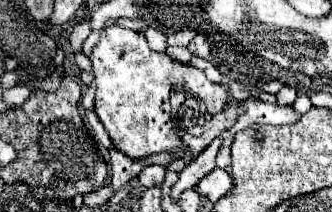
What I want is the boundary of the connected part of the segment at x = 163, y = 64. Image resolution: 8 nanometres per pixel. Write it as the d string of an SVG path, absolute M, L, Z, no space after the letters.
M112 23L102 31L90 61L96 75L94 111L106 127L114 147L132 159L150 157L160 151L182 153L180 137L172 127L168 101L174 87L184 87L198 93L210 113L220 113L228 101L228 91L224 85L208 81L204 71L192 65L174 61L166 53L152 51L142 33L126 29L118 23Z

